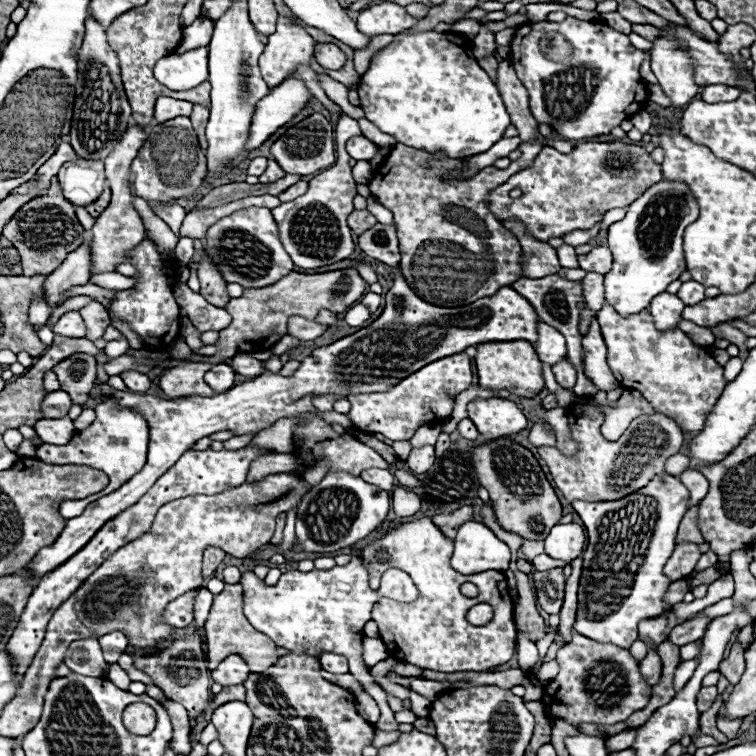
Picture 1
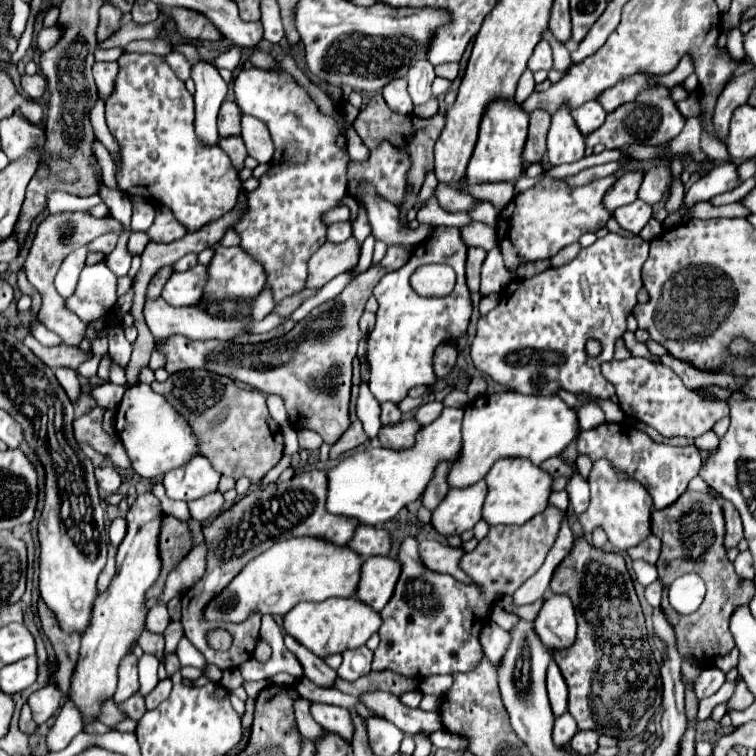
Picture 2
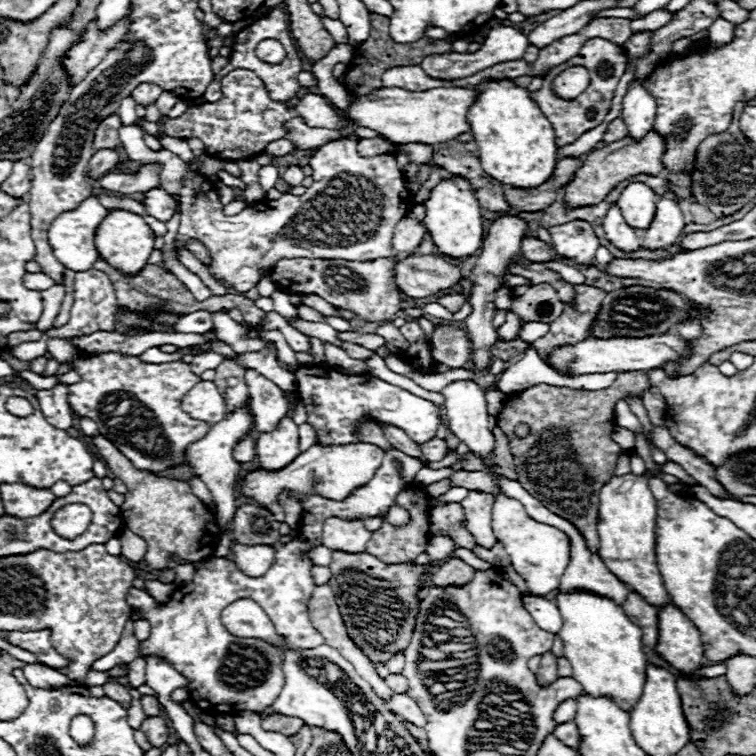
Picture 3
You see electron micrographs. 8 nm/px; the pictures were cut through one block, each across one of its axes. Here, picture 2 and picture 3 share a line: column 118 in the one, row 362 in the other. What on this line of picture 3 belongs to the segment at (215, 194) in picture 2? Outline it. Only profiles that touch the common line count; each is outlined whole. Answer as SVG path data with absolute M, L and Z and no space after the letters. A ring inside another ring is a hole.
M50 338L48 340L48 352L52 354L52 358L56 358L58 362L72 362L78 374L80 374L80 382L72 384L68 388L68 402L72 404L72 410L76 414L88 416L98 424L98 430L104 438L108 438L136 468L152 472L152 474L160 474L168 468L174 466L184 466L186 464L186 448L200 440L202 436L208 434L210 424L202 422L202 420L194 420L190 418L184 410L182 410L182 398L184 394L200 382L200 376L196 376L190 370L190 364L176 360L176 362L166 362L166 364L146 364L140 360L140 356L126 356L120 352L102 352L102 354L90 354L90 356L82 356L74 344L70 344L68 340L60 340L60 338Z

